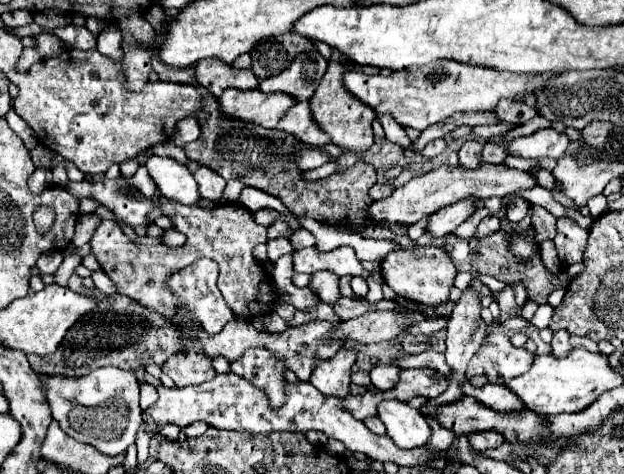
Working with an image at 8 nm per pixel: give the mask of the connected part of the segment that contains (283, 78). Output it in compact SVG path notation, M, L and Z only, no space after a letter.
M313 49L309 53L301 53L301 57L295 57L287 71L263 79L259 89L263 93L283 91L295 97L295 101L305 101L311 99L325 71L327 71L327 59L319 55L317 49Z

